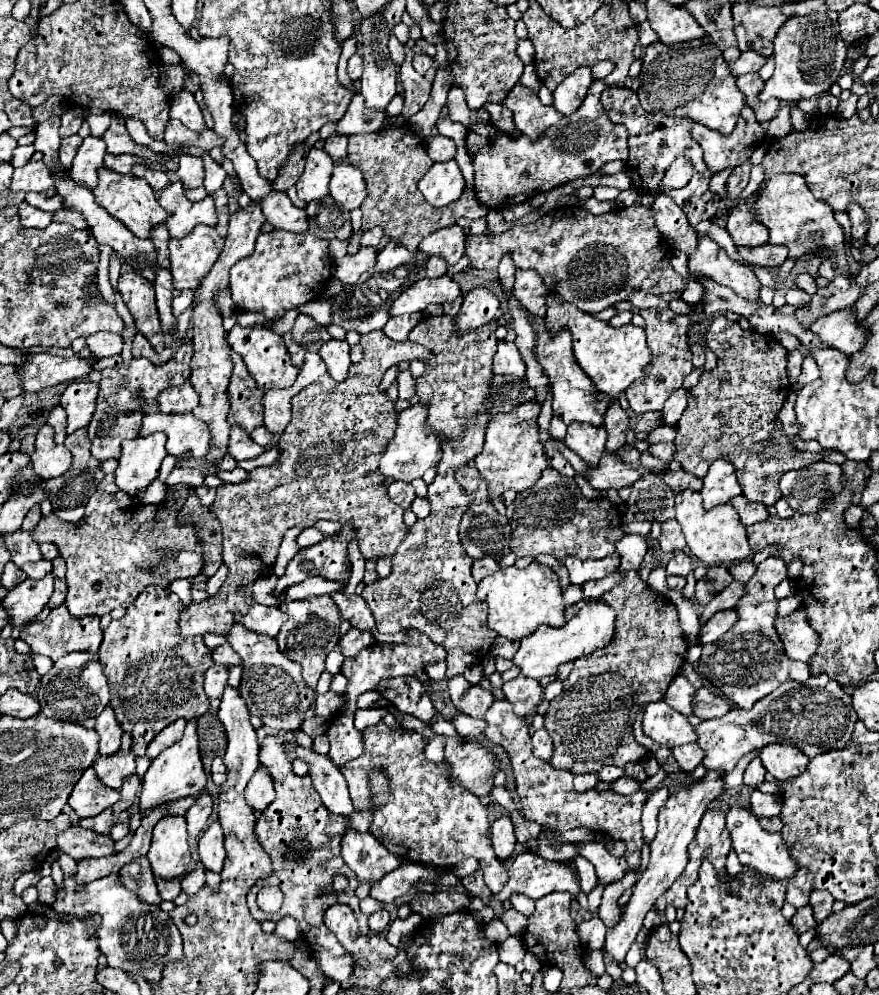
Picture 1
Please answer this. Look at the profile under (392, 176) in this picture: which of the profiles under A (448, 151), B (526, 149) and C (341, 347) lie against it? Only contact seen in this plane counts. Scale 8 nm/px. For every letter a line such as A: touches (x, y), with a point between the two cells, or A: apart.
A: touches (426, 152)
B: touches (482, 203)
C: apart

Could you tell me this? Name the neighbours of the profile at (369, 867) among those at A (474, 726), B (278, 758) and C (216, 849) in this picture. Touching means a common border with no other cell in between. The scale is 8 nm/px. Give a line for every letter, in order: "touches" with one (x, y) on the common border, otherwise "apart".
A: apart
B: touches (342, 856)
C: apart

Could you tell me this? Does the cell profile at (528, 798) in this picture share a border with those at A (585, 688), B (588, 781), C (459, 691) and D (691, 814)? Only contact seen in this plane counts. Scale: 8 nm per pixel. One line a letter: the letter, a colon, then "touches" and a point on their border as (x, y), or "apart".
A: touches (560, 769)
B: touches (577, 790)
C: touches (488, 709)
D: touches (616, 923)

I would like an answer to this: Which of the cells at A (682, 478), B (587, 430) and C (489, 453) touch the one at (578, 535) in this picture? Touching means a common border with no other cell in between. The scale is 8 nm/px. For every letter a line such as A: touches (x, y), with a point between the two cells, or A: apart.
A: apart
B: apart
C: touches (536, 481)

